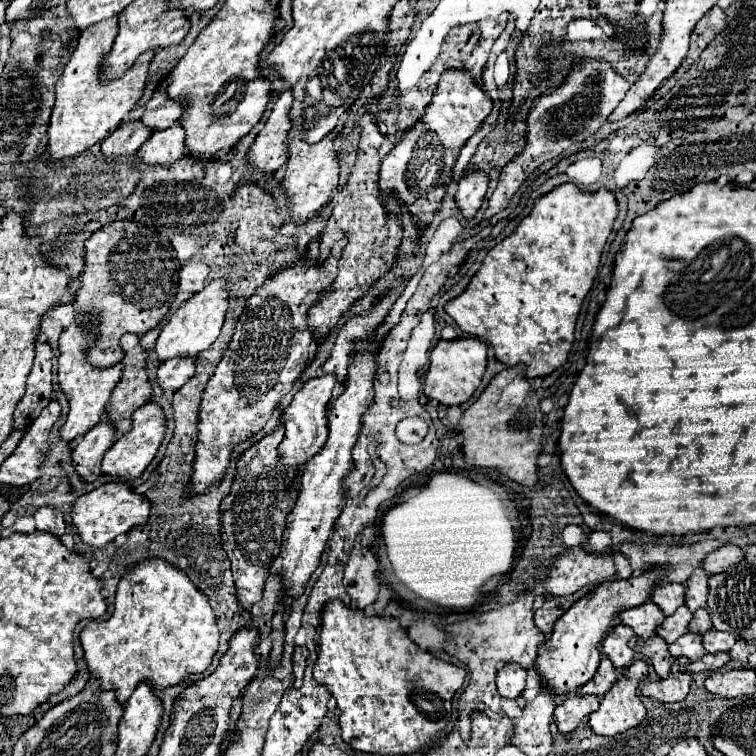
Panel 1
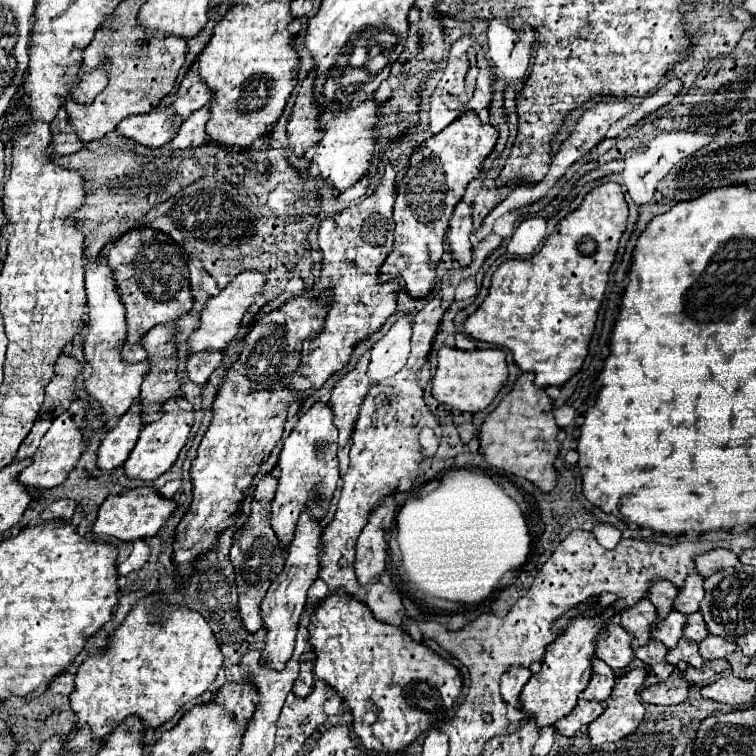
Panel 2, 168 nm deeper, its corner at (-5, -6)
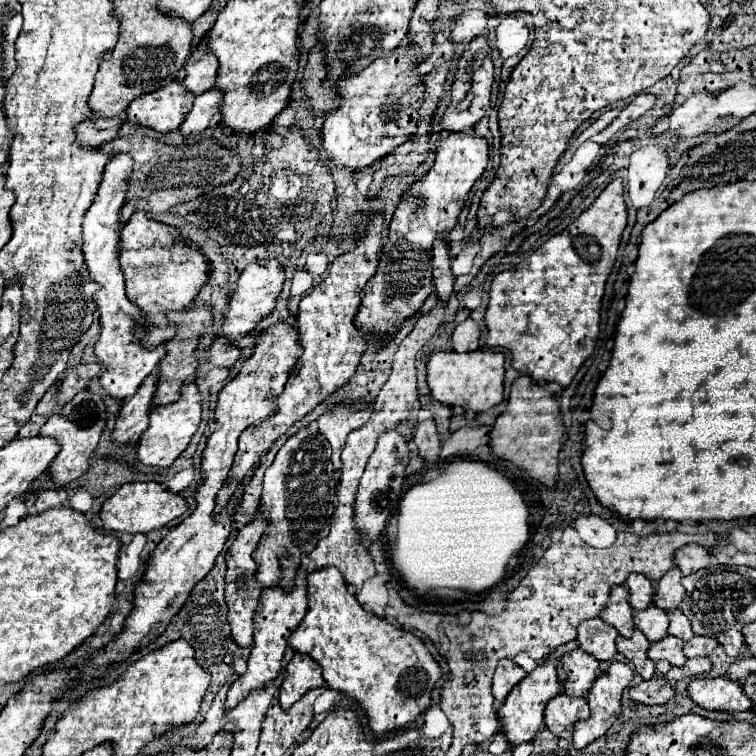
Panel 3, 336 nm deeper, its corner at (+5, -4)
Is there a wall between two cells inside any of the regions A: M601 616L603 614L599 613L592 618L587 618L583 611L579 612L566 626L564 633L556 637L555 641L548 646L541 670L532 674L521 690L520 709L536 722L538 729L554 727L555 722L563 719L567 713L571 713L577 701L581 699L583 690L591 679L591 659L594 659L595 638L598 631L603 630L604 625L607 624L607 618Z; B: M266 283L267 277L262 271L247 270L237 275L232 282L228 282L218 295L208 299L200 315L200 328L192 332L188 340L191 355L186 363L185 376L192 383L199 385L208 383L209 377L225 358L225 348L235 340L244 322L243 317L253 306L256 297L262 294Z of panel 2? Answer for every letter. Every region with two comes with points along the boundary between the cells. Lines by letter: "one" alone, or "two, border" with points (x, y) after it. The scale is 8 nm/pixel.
A: one
B: two, border (224, 351), (216, 349), (191, 353)

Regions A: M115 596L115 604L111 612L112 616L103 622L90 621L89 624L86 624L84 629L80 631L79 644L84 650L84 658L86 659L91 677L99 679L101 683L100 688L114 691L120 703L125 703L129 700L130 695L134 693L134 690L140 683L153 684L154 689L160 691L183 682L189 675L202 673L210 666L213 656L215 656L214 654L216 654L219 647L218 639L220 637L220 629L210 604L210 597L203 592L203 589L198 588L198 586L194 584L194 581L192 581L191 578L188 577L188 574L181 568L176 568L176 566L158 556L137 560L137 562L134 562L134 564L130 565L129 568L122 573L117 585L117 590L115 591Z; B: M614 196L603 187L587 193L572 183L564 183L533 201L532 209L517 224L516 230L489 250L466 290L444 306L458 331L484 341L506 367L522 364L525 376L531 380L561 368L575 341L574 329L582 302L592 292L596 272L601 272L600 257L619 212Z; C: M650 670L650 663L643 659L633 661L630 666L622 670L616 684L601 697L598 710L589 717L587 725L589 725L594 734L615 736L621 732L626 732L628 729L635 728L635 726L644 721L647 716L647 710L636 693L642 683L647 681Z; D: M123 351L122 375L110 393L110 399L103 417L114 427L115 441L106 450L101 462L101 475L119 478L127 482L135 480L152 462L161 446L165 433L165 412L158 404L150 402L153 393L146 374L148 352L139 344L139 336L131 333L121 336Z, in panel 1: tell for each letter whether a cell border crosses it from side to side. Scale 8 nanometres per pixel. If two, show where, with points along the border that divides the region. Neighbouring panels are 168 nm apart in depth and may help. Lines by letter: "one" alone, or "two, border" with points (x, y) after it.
A: one
B: one
C: one
D: two, border (149, 401), (144, 403), (130, 416), (130, 428), (119, 438), (115, 439)

